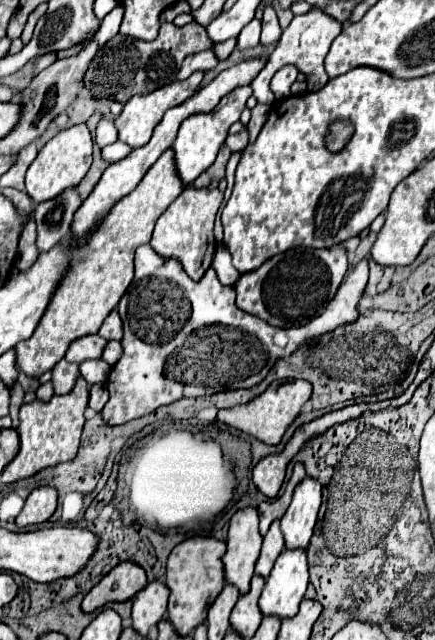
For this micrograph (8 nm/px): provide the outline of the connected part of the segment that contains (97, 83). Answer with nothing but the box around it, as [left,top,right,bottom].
[84,21,214,103]

